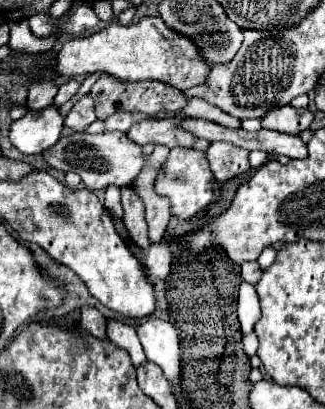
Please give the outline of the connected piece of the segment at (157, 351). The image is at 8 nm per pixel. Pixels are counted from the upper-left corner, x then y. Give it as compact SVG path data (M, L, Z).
M149 319L137 327L137 335L145 349L145 355L151 363L159 365L171 385L181 381L181 349L177 329L163 319Z

